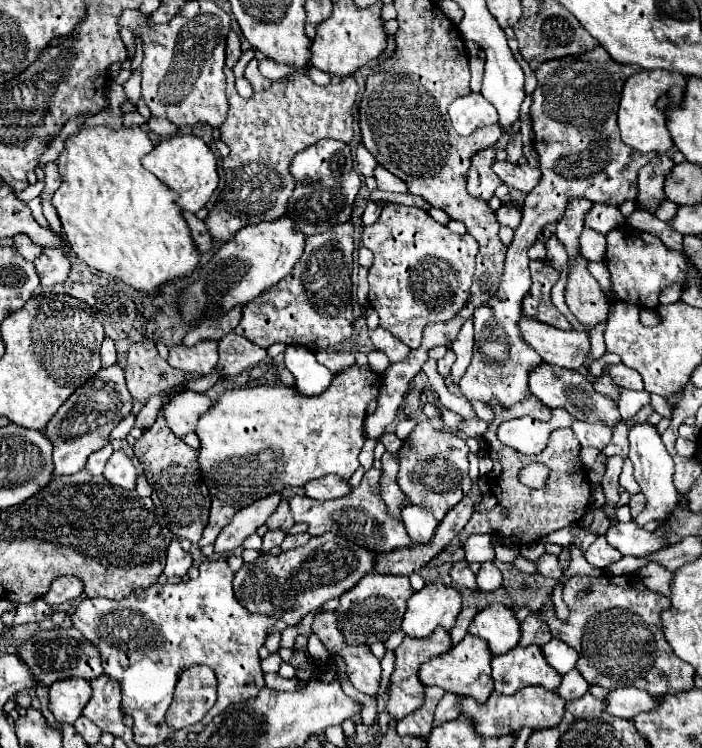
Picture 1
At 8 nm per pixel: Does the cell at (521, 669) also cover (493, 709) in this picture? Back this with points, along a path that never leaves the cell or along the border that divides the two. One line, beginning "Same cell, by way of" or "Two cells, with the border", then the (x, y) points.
Two cells, with the border (495, 691), (498, 691), (500, 694), (510, 695), (515, 694), (526, 686), (535, 685), (556, 691)

